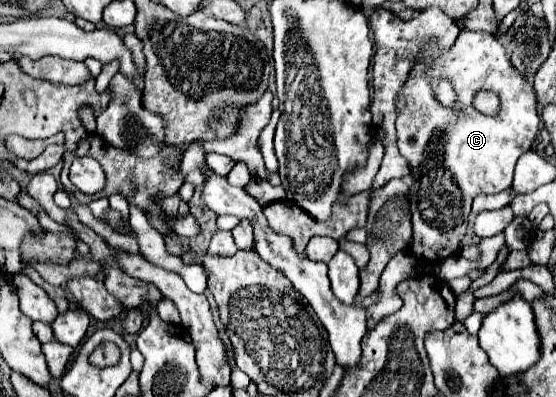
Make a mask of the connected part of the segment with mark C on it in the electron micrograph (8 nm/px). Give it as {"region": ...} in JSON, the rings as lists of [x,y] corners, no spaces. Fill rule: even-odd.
{"region":[[[464,30],[448,50],[442,50],[442,52],[440,52],[440,56],[438,56],[436,60],[430,62],[430,60],[426,60],[426,58],[428,58],[428,56],[424,56],[424,60],[418,60],[418,62],[416,62],[416,66],[412,68],[412,72],[410,72],[410,76],[408,76],[408,80],[406,80],[404,88],[402,88],[402,92],[400,92],[396,130],[398,130],[398,148],[400,148],[400,154],[402,154],[402,156],[408,156],[408,164],[410,164],[412,168],[418,168],[418,170],[412,170],[412,172],[414,172],[414,174],[412,174],[414,184],[412,184],[412,188],[410,188],[410,214],[412,214],[412,242],[410,242],[410,254],[416,256],[418,260],[422,260],[424,256],[434,256],[434,258],[446,260],[448,256],[458,254],[458,248],[462,248],[462,238],[464,238],[466,228],[468,228],[468,218],[470,218],[472,200],[474,200],[478,194],[482,194],[482,192],[486,192],[486,194],[490,194],[490,192],[502,192],[502,190],[506,190],[506,188],[512,186],[516,160],[518,160],[524,152],[528,152],[528,150],[532,148],[532,144],[534,144],[534,140],[536,140],[536,134],[538,134],[538,130],[540,130],[540,116],[538,116],[538,110],[536,110],[536,94],[532,92],[532,84],[512,66],[508,54],[506,54],[506,50],[504,50],[504,46],[502,46],[492,34],[486,34],[486,32],[468,32],[468,30]],[[430,78],[446,78],[446,80],[450,80],[452,86],[454,86],[454,90],[456,90],[456,96],[458,96],[458,104],[460,104],[460,106],[458,106],[458,108],[444,108],[444,106],[436,100],[436,96],[434,96]],[[478,90],[492,90],[492,92],[496,92],[496,94],[500,96],[502,108],[500,108],[500,112],[498,112],[496,116],[482,116],[482,114],[478,114],[478,112],[472,108],[472,98],[474,98],[474,94],[476,94]]]}

